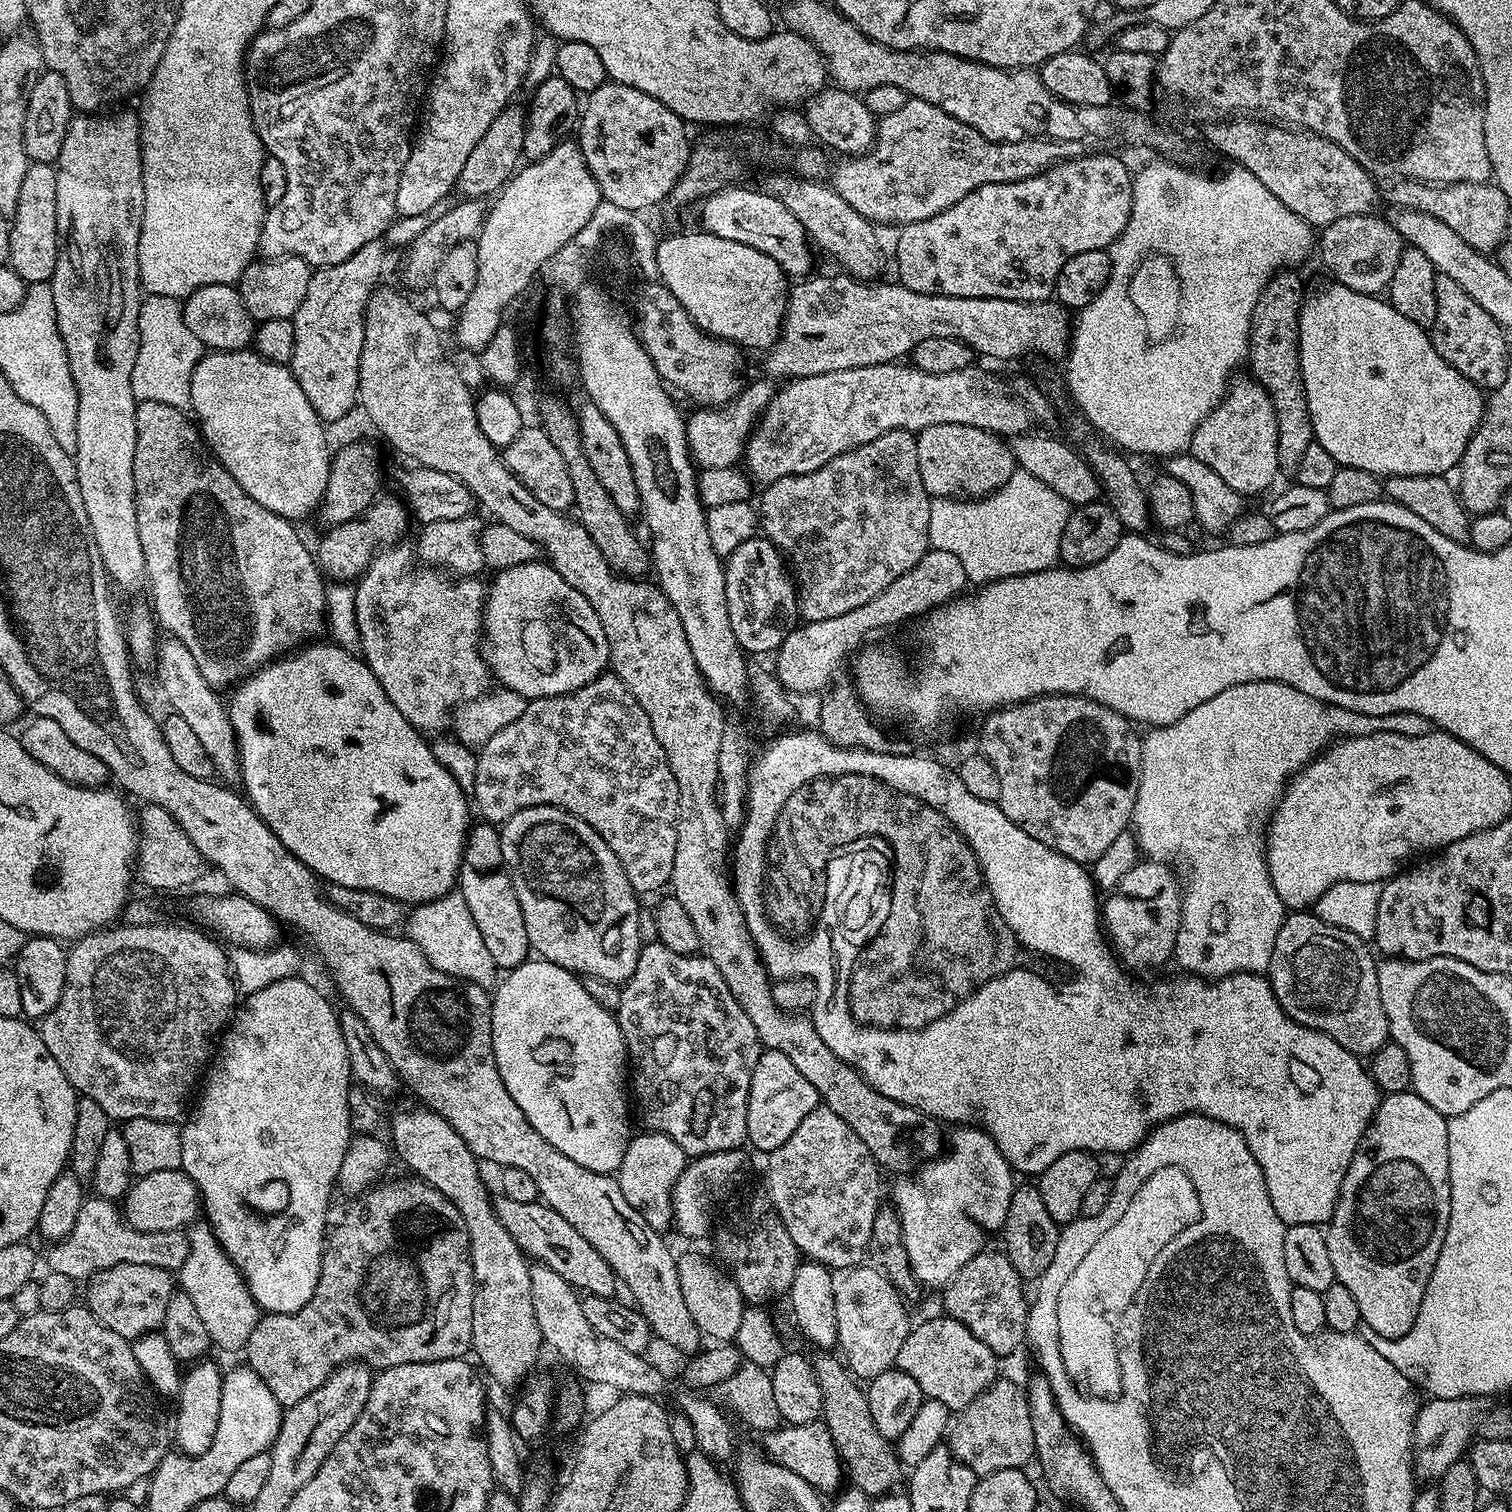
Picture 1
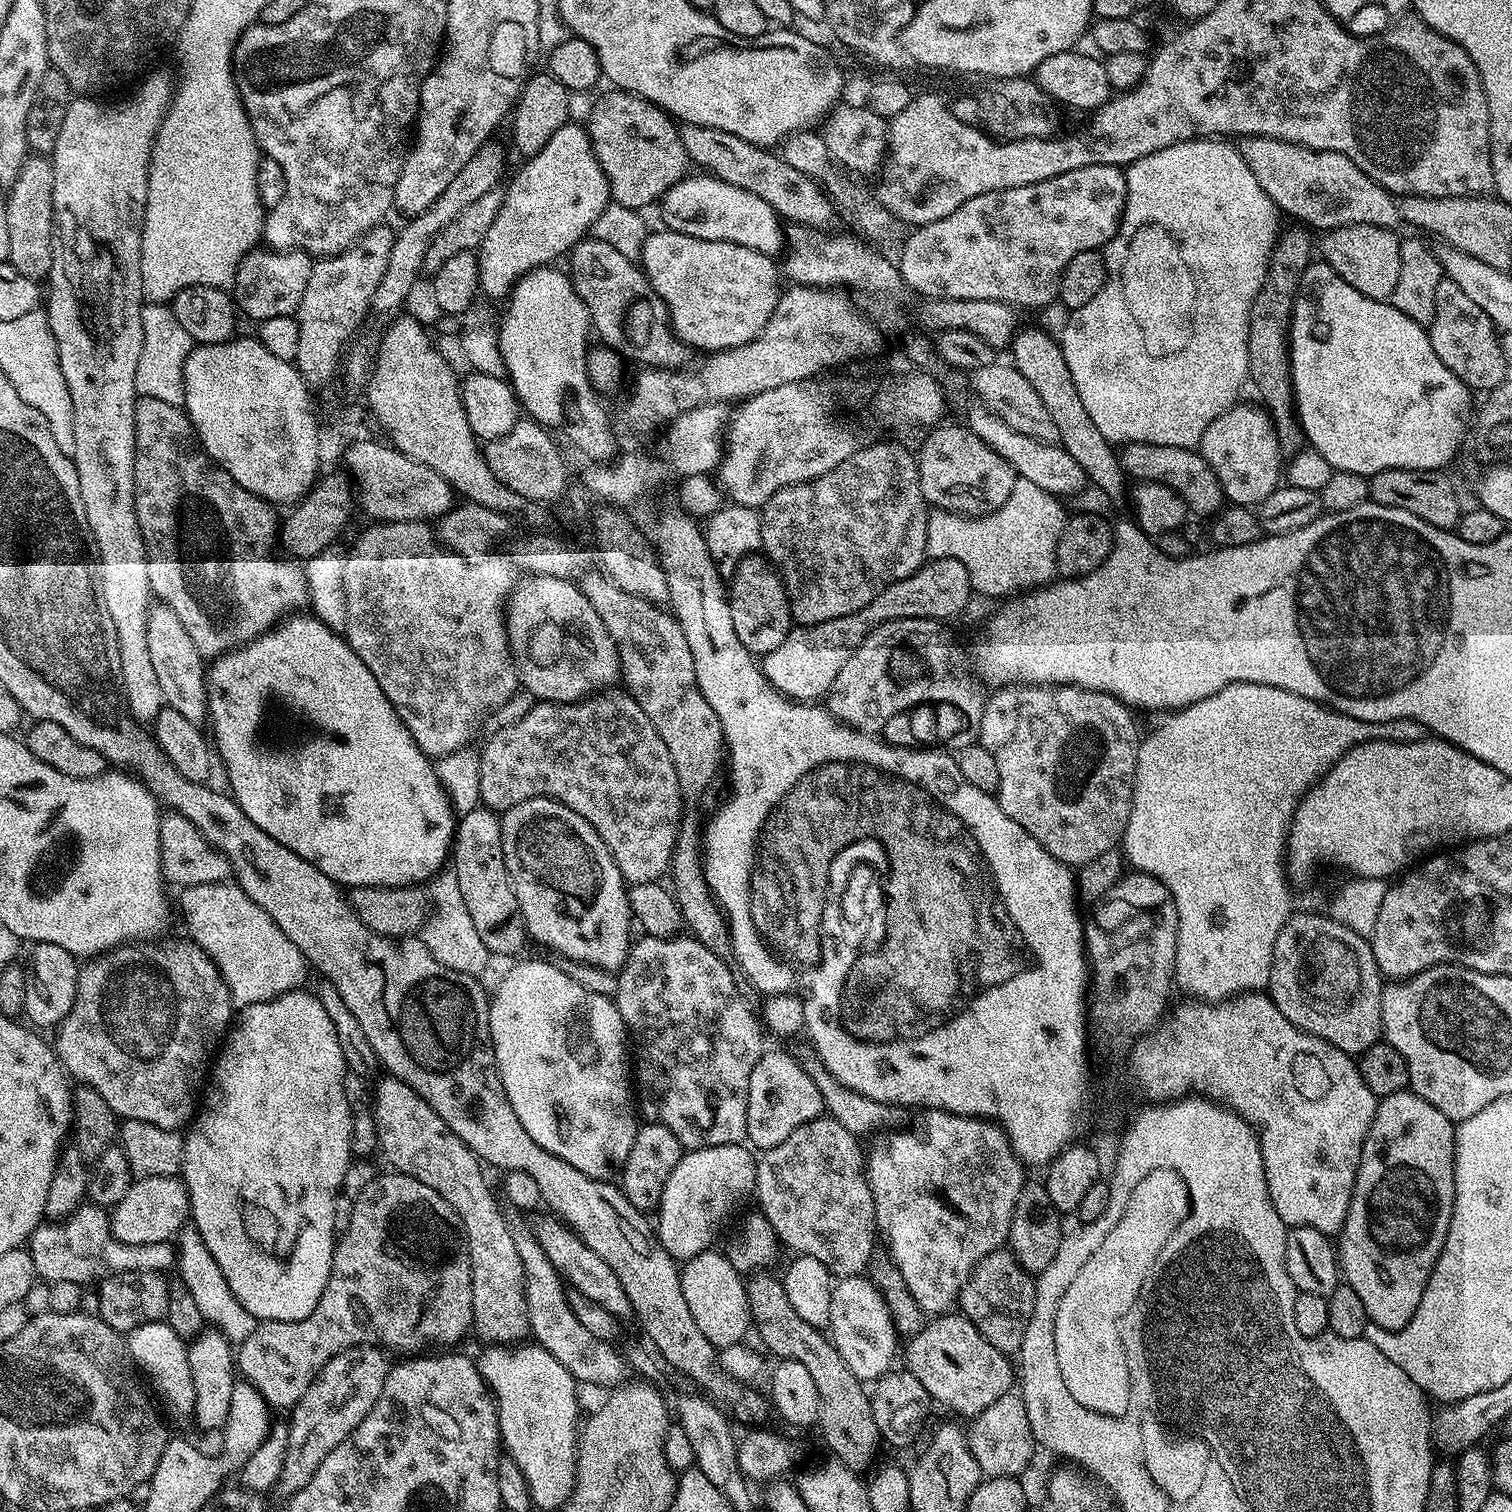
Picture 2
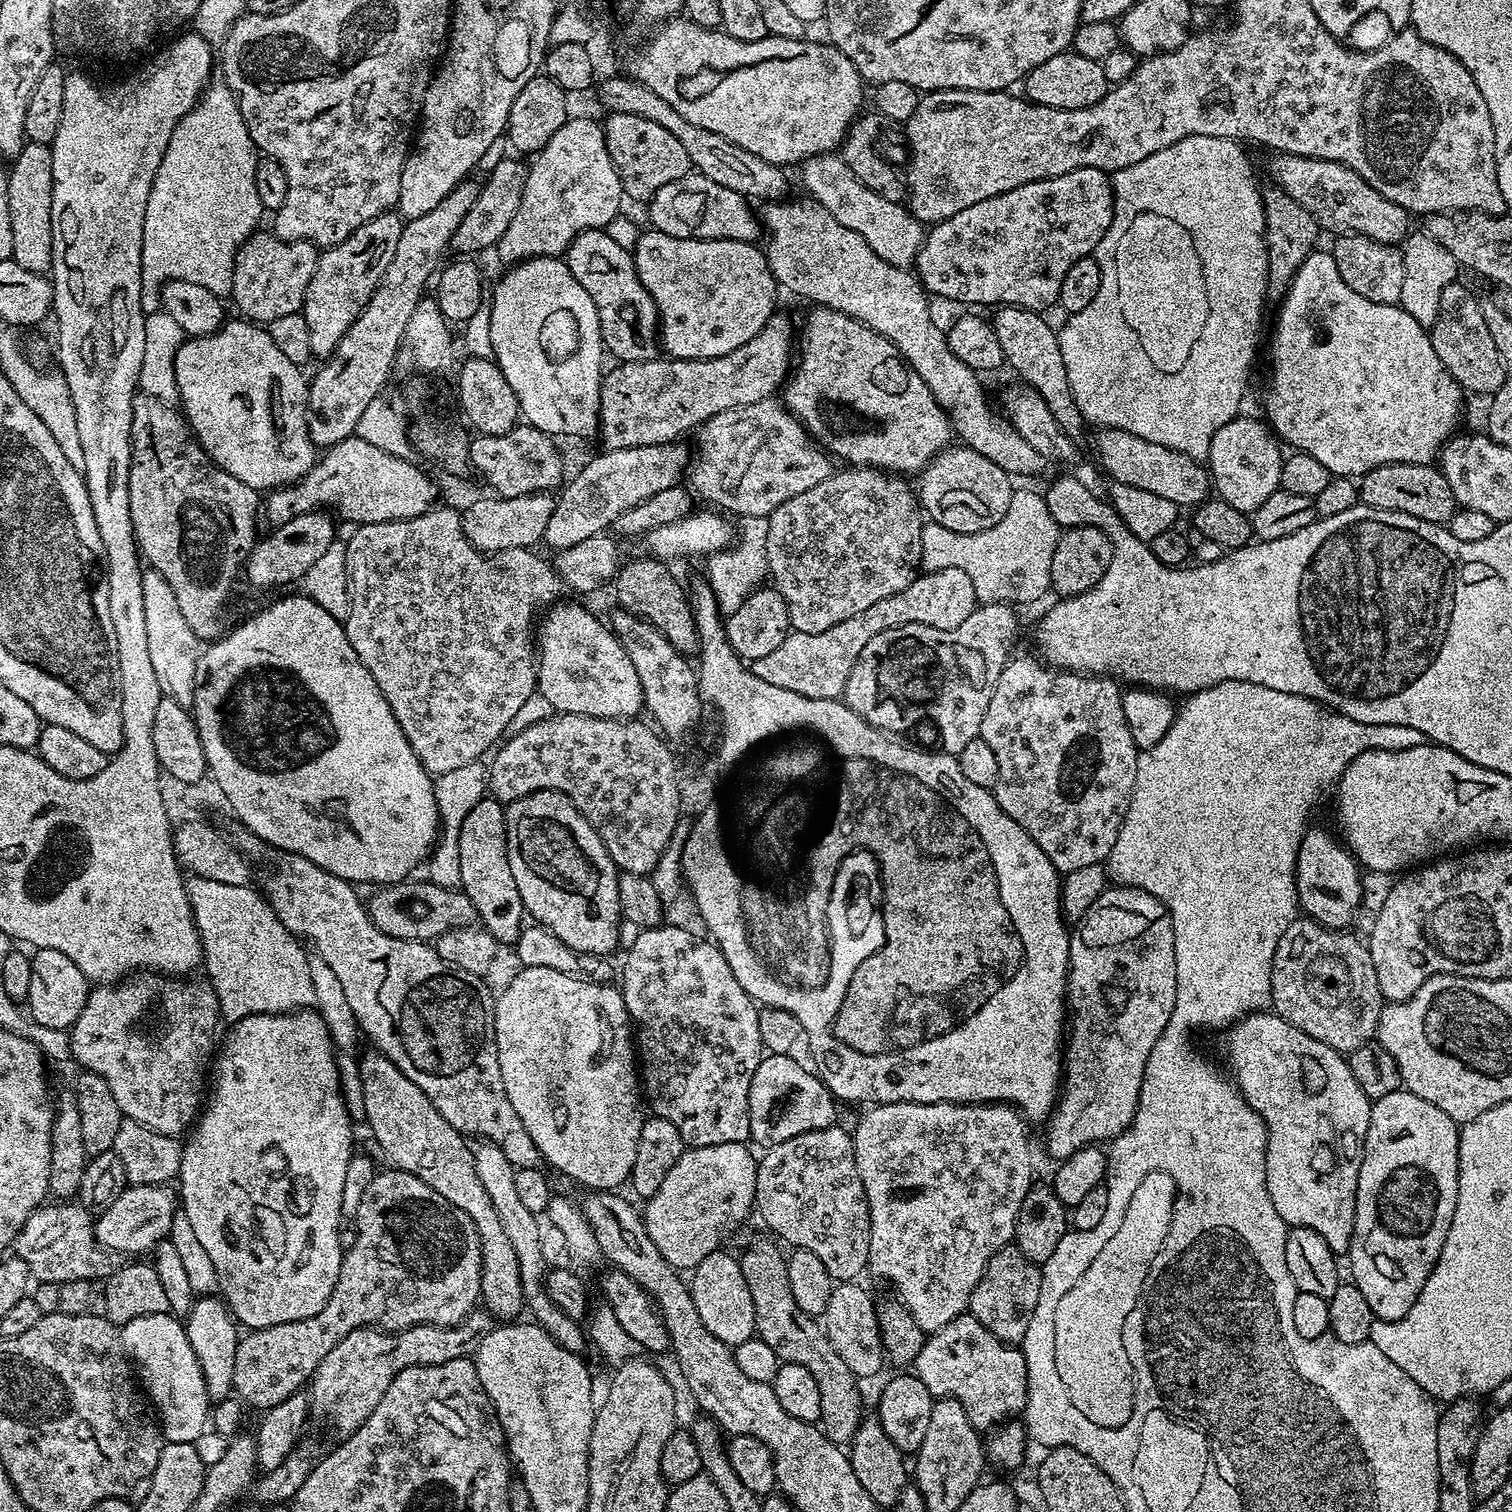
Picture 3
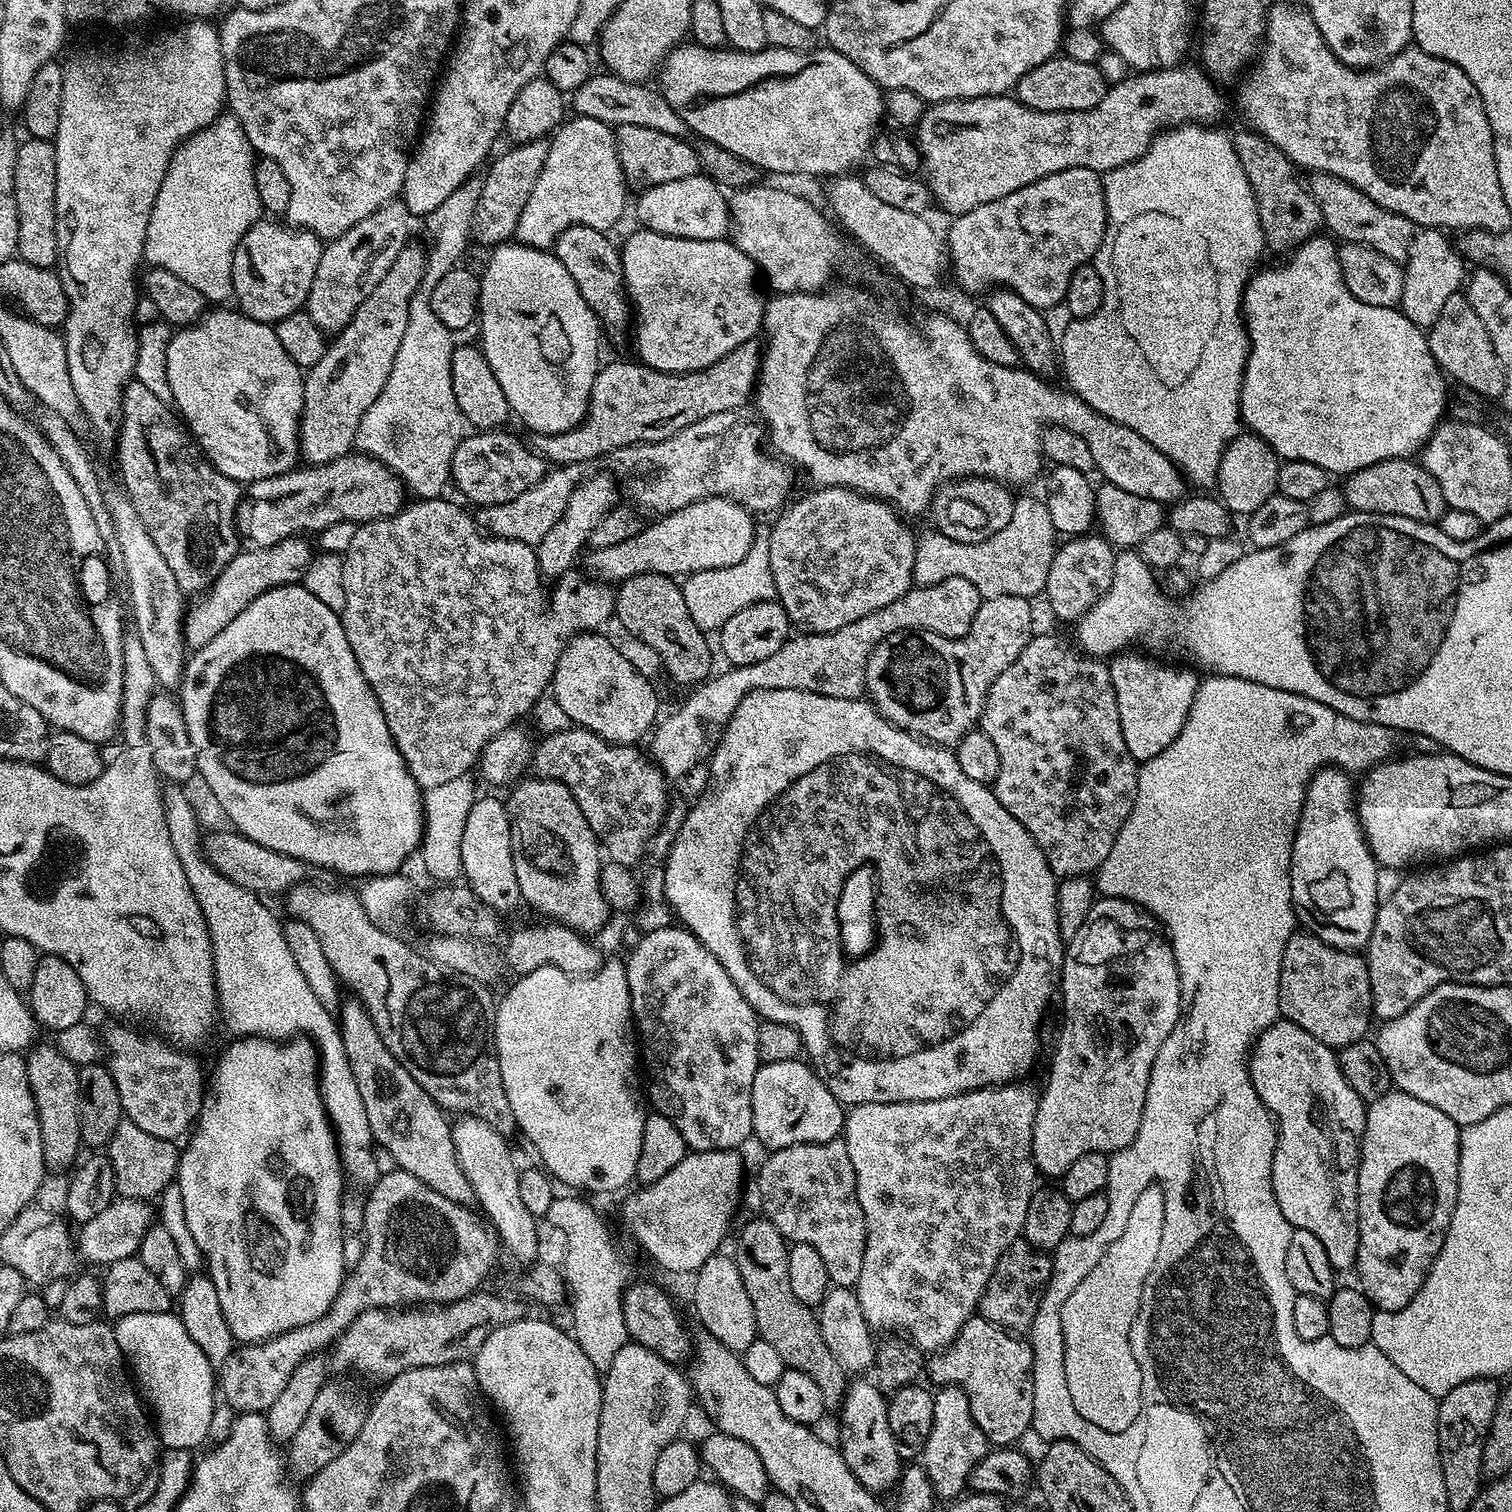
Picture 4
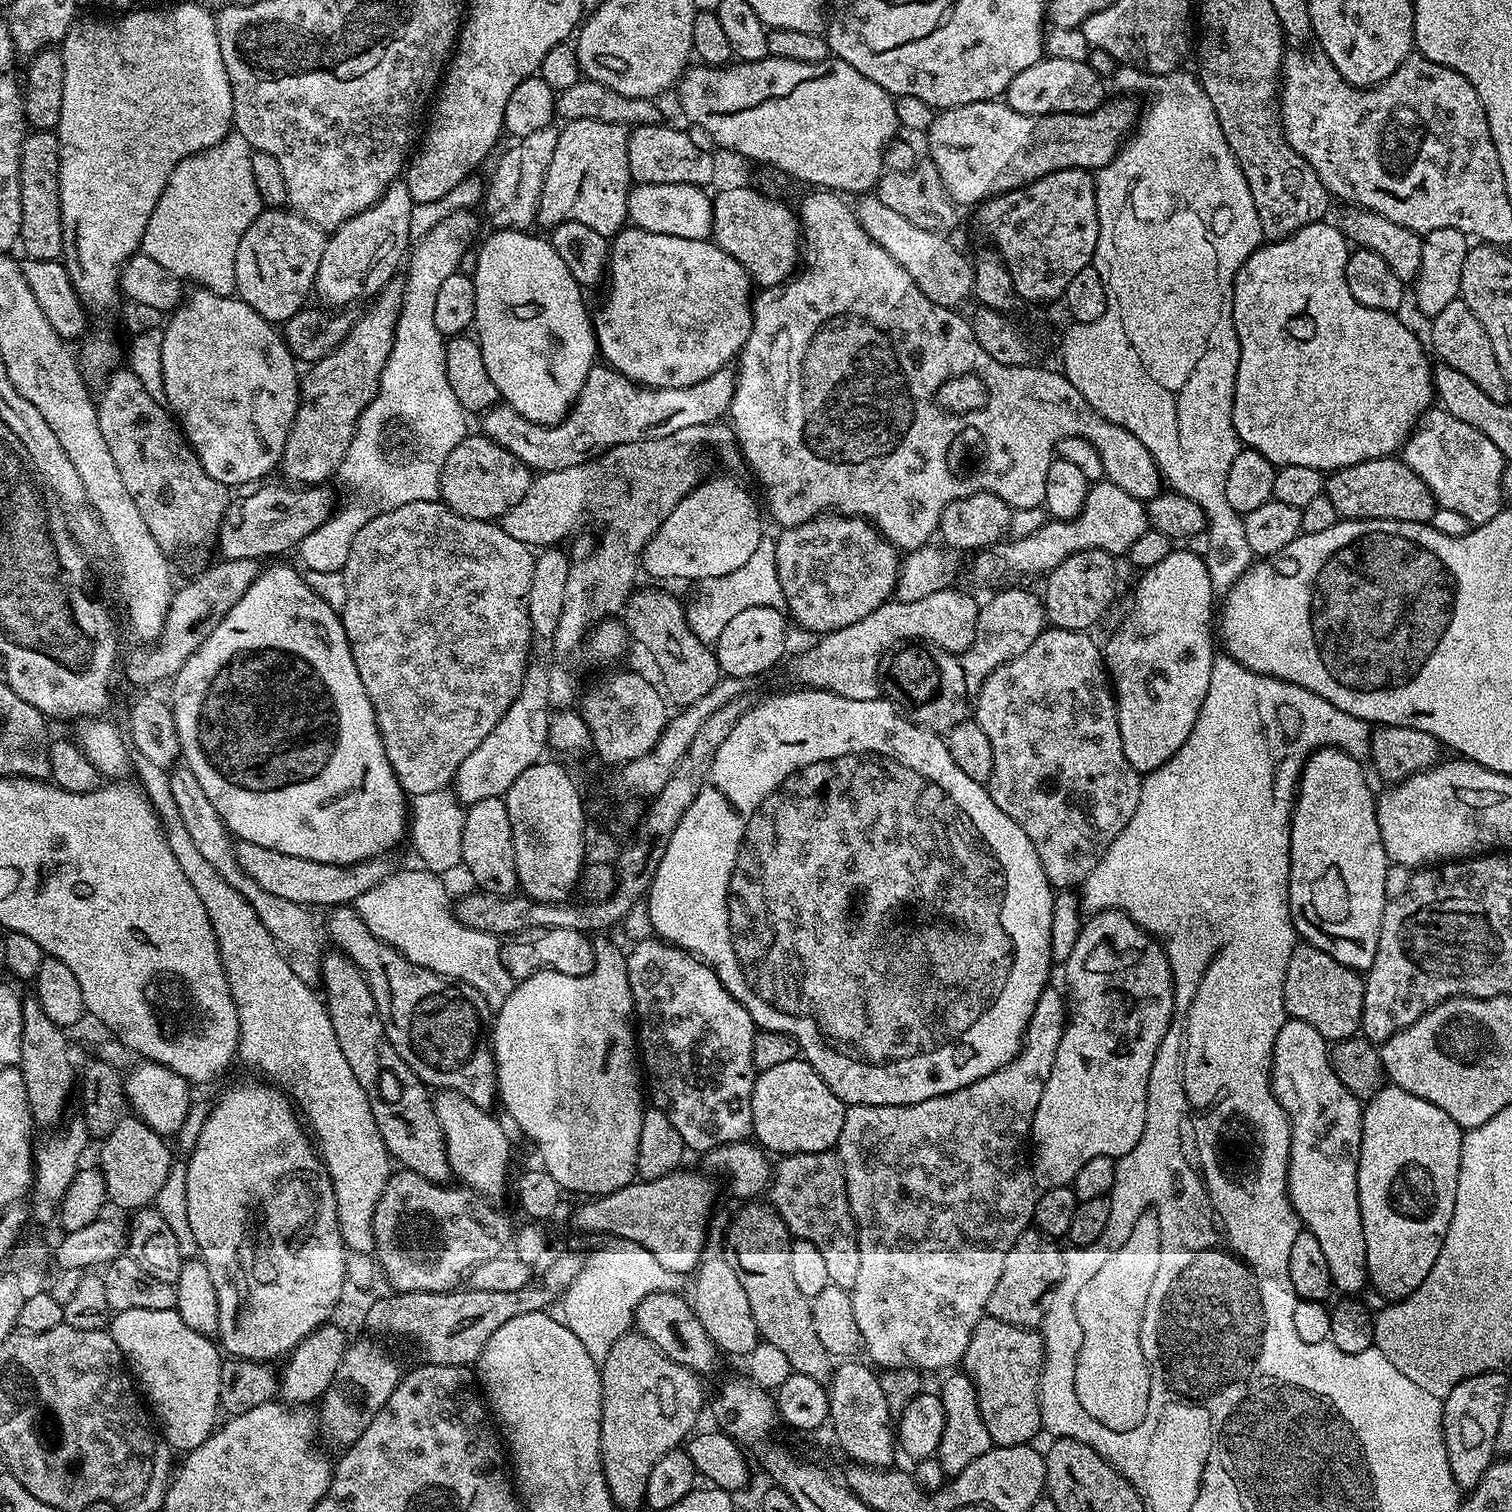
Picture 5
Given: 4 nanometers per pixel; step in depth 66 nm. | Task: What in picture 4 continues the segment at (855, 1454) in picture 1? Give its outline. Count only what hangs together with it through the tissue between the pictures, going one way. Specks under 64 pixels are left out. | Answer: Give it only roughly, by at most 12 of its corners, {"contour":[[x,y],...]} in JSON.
{"contour":[[767,1218],[734,1259],[759,1339],[839,1409],[849,1373],[790,1290],[789,1241]]}

